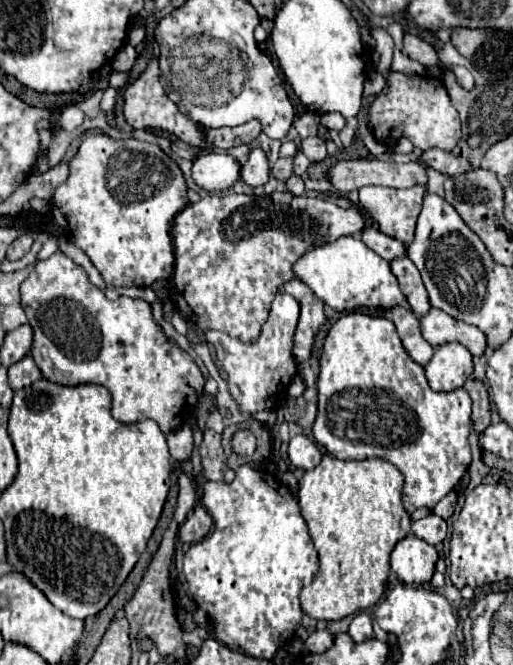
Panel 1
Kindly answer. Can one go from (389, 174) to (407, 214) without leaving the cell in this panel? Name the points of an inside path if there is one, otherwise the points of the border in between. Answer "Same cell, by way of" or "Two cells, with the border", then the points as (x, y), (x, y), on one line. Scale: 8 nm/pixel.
Two cells, with the border (358, 191), (359, 189), (361, 189), (361, 187), (371, 185), (392, 188), (411, 188), (415, 185), (426, 185)

